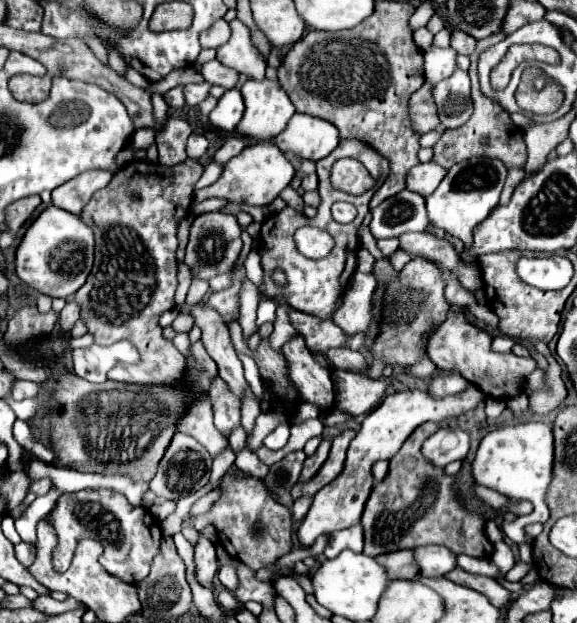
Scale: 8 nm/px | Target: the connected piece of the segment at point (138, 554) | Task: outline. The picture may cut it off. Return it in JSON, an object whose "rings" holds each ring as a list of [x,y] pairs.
{"rings":[[[99,488],[59,496],[51,514],[55,518],[55,530],[59,536],[59,546],[53,554],[53,568],[57,572],[67,572],[73,560],[75,546],[81,538],[95,538],[105,548],[103,554],[99,556],[99,564],[111,576],[117,576],[127,584],[139,584],[141,580],[147,578],[151,562],[161,546],[161,528],[147,510],[129,504],[125,496],[113,490]]]}

